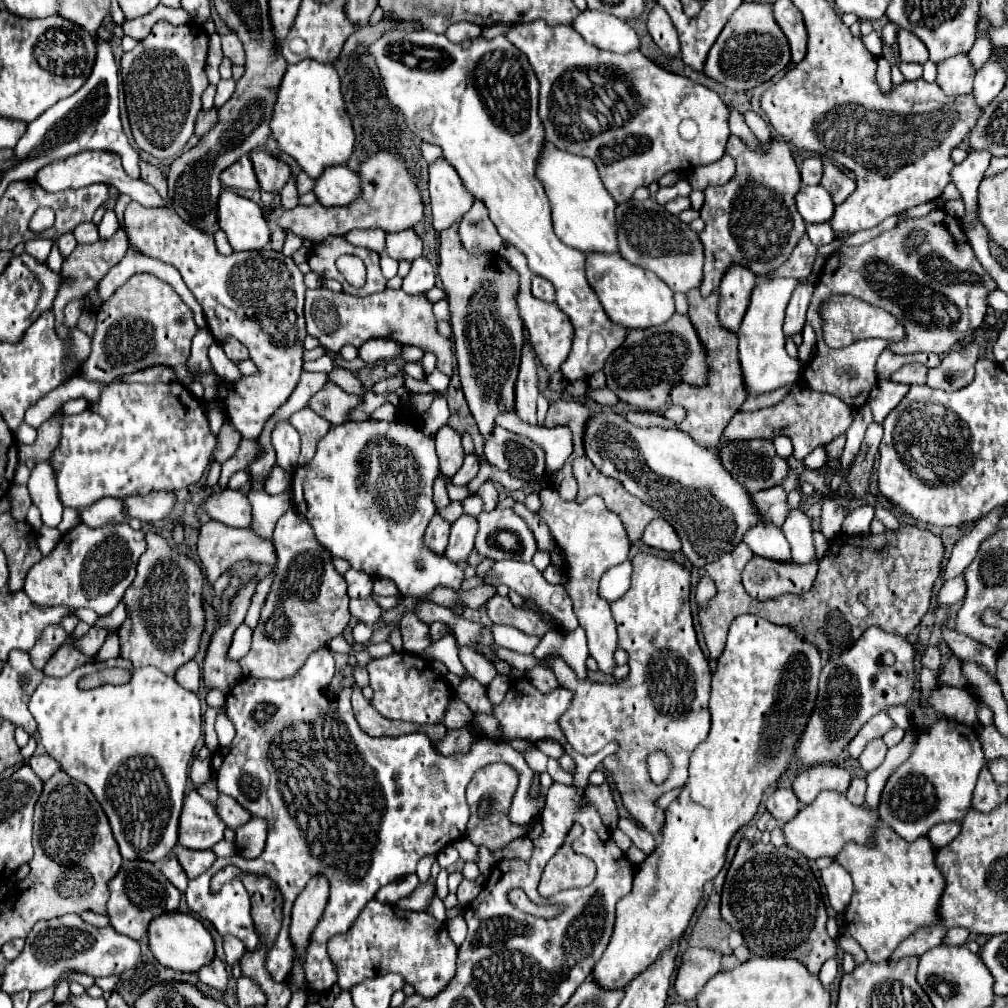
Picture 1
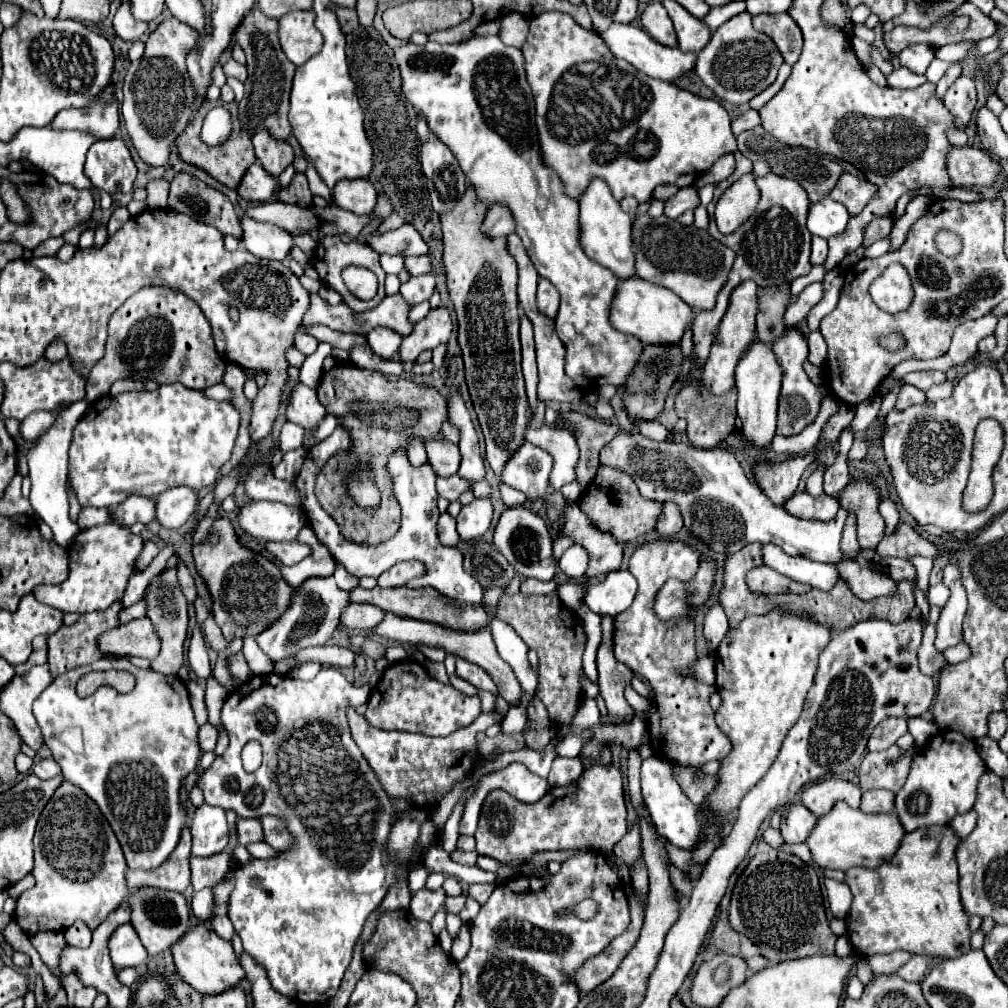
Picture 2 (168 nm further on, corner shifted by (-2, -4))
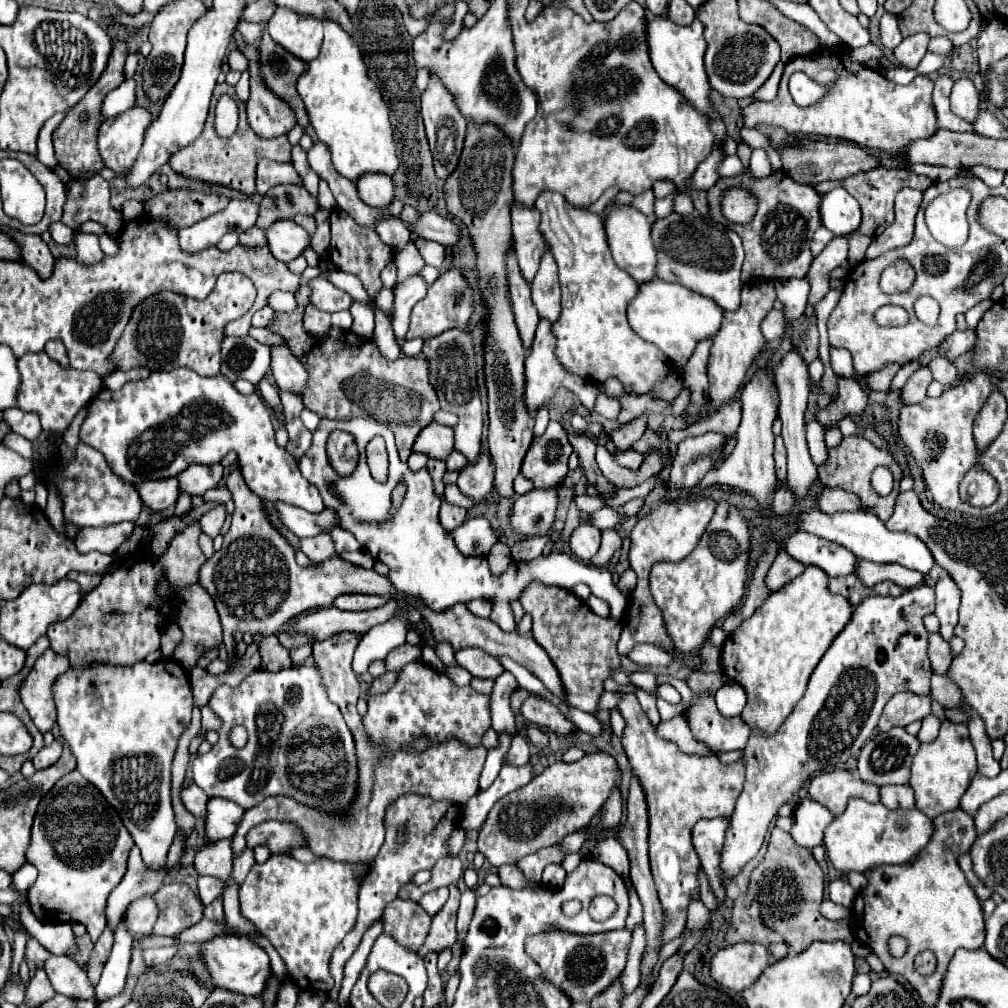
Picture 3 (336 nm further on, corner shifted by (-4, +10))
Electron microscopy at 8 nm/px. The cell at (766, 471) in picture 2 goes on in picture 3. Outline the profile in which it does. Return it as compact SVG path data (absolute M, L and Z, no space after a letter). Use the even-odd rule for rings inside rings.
M778 488L776 492L774 492L774 512L778 514L778 516L784 516L784 514L788 514L790 512L790 508L794 506L794 494L792 492L788 492L786 488Z

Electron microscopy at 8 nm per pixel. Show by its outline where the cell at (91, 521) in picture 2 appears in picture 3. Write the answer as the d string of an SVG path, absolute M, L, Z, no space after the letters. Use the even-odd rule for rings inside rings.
M78 444L76 458L64 468L64 472L54 472L56 462L46 462L46 480L56 480L58 490L64 498L64 518L66 522L74 522L76 526L102 526L116 522L136 522L142 510L142 500L138 498L136 486L130 482L122 482L106 464L98 450L90 450L88 446Z

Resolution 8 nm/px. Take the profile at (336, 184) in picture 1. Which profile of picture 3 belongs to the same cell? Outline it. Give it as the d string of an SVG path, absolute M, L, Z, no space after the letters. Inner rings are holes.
M366 172L362 174L362 178L358 178L356 188L362 202L376 208L386 208L394 196L394 184L388 174Z

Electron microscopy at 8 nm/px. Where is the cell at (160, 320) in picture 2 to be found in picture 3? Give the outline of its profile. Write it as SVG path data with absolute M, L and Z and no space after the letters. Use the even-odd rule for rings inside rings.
M238 272L222 274L216 282L216 288L204 300L188 298L170 290L152 294L134 308L110 354L110 360L116 370L130 370L138 366L146 366L150 370L174 370L184 366L200 376L212 377L220 372L222 366L222 326L244 316L254 304L254 298L254 284Z

